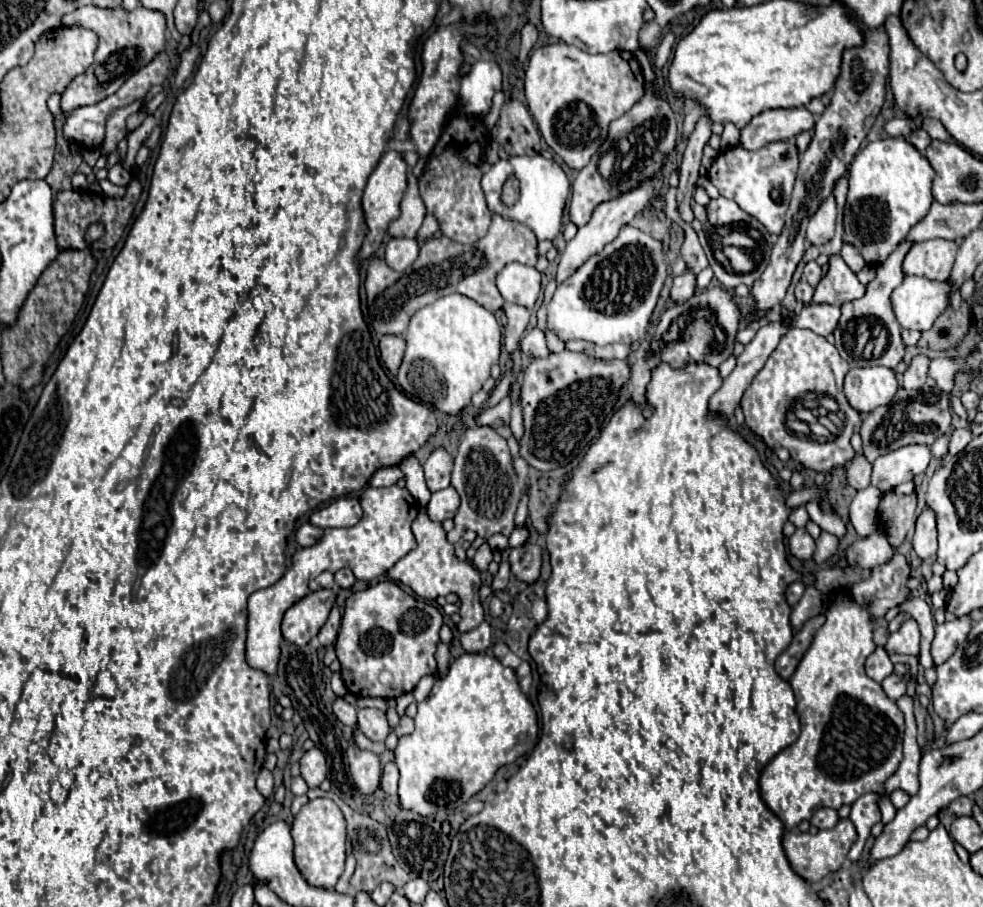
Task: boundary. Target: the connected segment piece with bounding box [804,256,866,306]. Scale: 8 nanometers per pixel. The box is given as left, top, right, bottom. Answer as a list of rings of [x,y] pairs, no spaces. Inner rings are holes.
[[[830,256],[828,272],[816,284],[812,300],[806,302],[804,306],[810,306],[810,304],[842,306],[844,302],[864,296],[864,292],[866,292],[866,286],[858,282],[856,274],[846,266],[842,256]]]

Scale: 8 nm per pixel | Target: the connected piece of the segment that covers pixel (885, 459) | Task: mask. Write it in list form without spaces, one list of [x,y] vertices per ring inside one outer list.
[[[910,444],[906,448],[882,454],[874,460],[870,484],[878,490],[890,490],[902,482],[910,482],[914,476],[924,474],[930,458],[930,448],[920,444]]]

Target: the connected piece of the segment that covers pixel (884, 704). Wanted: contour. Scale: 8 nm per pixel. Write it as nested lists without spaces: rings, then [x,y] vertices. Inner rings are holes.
[[[836,594],[836,596],[832,598],[828,610],[826,610],[826,622],[824,622],[824,624],[818,628],[818,632],[814,634],[814,640],[812,640],[808,652],[804,654],[804,658],[800,660],[800,664],[798,664],[794,676],[790,678],[790,686],[792,686],[792,690],[794,690],[796,710],[798,710],[798,716],[800,716],[802,732],[800,732],[800,736],[798,736],[798,740],[796,740],[794,744],[790,744],[788,748],[784,748],[782,752],[778,752],[778,754],[770,760],[770,764],[762,770],[762,776],[760,776],[760,794],[762,794],[762,800],[764,800],[766,806],[784,822],[784,826],[786,826],[788,830],[790,830],[790,828],[796,828],[802,820],[810,820],[812,814],[814,814],[814,810],[818,810],[818,808],[828,806],[828,808],[838,810],[842,804],[854,804],[854,802],[858,800],[858,796],[862,796],[862,794],[866,794],[866,792],[874,792],[874,794],[884,796],[879,804],[881,821],[883,824],[892,821],[896,815],[896,808],[891,803],[889,796],[885,795],[887,793],[884,791],[884,782],[898,770],[898,764],[902,762],[904,714],[902,714],[902,710],[896,706],[896,702],[890,700],[890,698],[884,694],[882,686],[880,686],[878,682],[874,682],[872,678],[868,678],[866,672],[864,672],[864,660],[866,660],[866,658],[874,652],[874,648],[876,648],[876,644],[872,642],[872,624],[874,624],[874,618],[872,618],[868,606],[858,604],[858,602],[856,602],[852,596],[848,596],[848,594]]]

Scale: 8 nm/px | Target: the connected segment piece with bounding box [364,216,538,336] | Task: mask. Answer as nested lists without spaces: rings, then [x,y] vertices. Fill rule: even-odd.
[[[502,216],[492,218],[492,226],[484,238],[472,246],[452,242],[446,236],[430,238],[420,246],[418,260],[404,272],[394,272],[382,258],[372,258],[366,270],[364,290],[368,304],[368,320],[376,334],[402,336],[408,328],[410,318],[424,306],[448,294],[464,294],[490,312],[498,312],[504,300],[496,288],[498,272],[512,262],[534,266],[538,260],[536,236],[522,224],[504,220]]]

